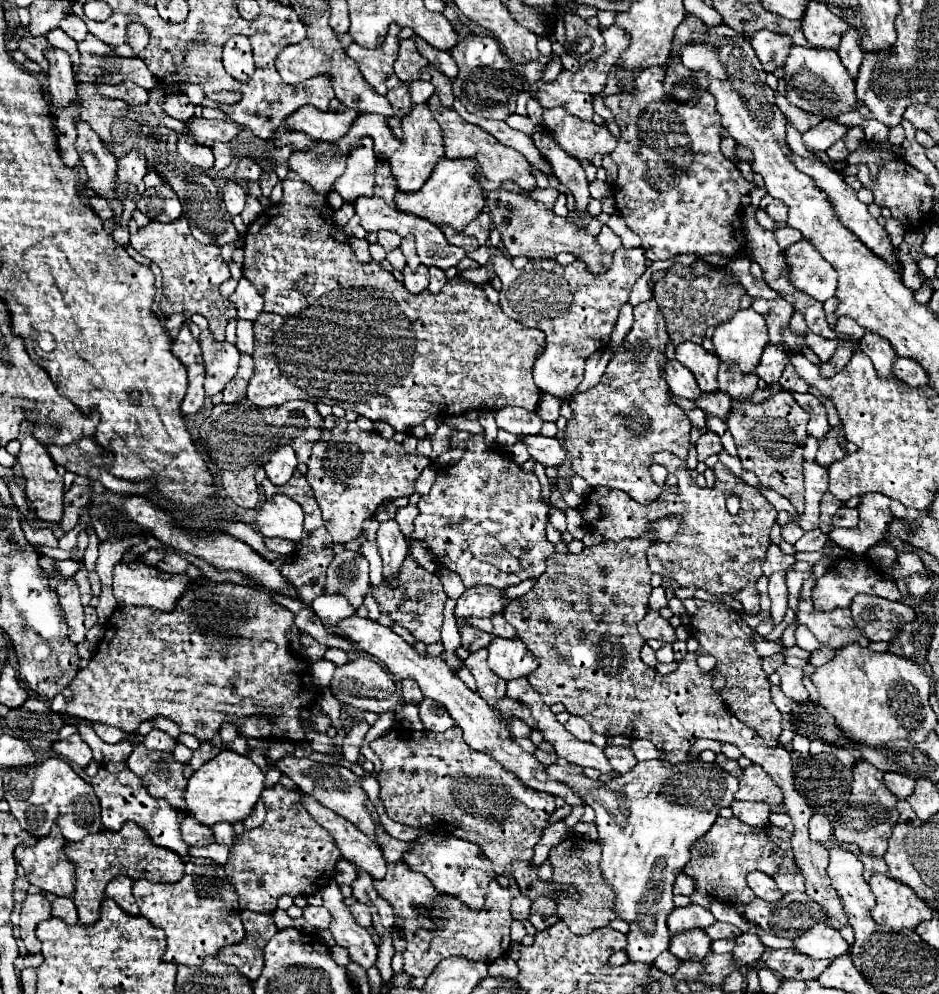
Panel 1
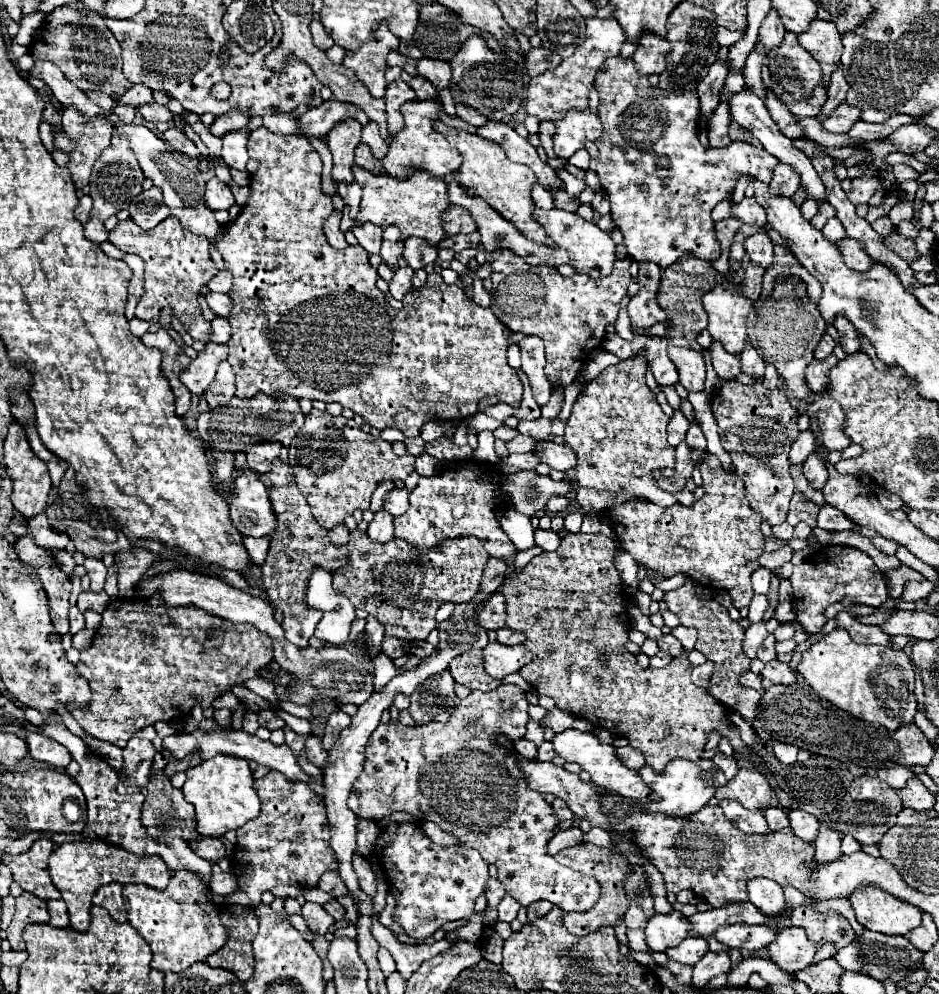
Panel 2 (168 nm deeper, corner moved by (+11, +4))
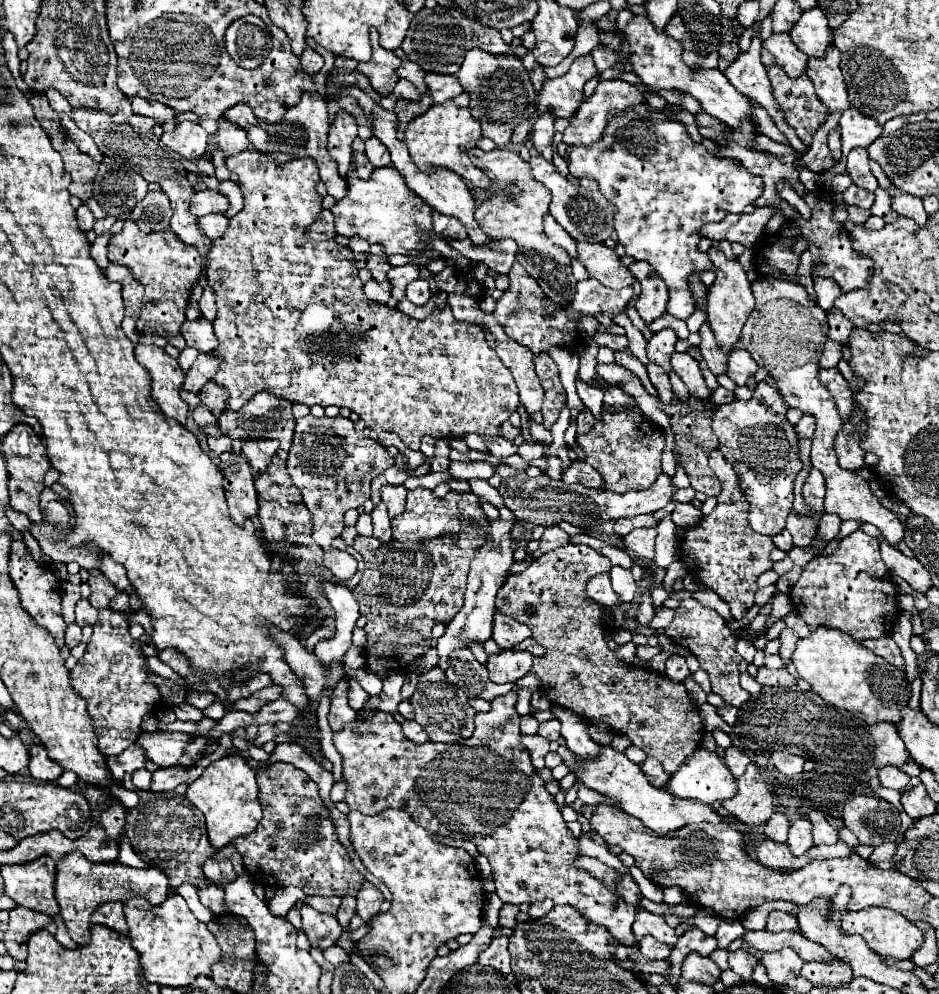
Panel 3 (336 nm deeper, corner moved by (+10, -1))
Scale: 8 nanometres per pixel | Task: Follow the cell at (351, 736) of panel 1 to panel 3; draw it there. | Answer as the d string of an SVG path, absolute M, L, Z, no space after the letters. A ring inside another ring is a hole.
M343 679L339 681L337 689L333 689L331 695L331 711L329 711L329 725L333 731L341 731L341 727L357 717L357 711L353 711L347 703L347 691L349 683Z

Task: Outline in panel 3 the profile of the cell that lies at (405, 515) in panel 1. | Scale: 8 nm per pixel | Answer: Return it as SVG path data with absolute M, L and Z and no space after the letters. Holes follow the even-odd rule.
M393 485L381 487L381 501L387 505L389 517L397 517L399 513L403 513L405 495L407 495L407 489L403 485L399 485L399 487L393 487Z

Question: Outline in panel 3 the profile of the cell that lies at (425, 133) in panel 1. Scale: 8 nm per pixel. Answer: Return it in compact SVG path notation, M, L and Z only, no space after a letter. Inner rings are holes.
M445 101L445 103L433 105L427 113L423 113L421 117L413 119L407 125L405 143L409 147L409 153L415 165L419 165L419 169L427 171L435 167L445 167L457 173L459 177L463 177L465 181L471 181L473 187L487 191L491 187L489 177L481 169L473 167L473 163L467 157L467 149L477 147L479 137L481 137L481 123L471 115L471 111L465 107L457 107L455 101Z

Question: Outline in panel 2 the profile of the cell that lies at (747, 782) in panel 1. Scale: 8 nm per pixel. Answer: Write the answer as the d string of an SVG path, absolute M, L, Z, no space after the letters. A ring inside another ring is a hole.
M740 770L726 786L716 790L718 800L738 800L748 810L762 810L772 804L772 788L756 770Z

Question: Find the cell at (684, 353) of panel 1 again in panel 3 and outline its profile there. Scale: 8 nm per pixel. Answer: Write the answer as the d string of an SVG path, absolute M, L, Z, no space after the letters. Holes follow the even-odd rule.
M675 353L671 357L671 365L673 369L677 371L677 375L683 379L683 383L687 385L689 393L693 397L699 397L699 399L707 399L713 391L705 385L703 381L703 375L701 375L701 369L699 369L699 363L689 355L689 353Z

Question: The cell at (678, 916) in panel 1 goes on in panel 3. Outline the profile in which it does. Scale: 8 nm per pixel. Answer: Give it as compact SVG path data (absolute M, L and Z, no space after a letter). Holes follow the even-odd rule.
M651 935L641 937L641 939L637 941L637 945L639 945L641 953L643 953L645 957L649 957L649 959L667 959L669 953L671 953L671 947L669 947L669 945L663 945L663 943L655 941Z

